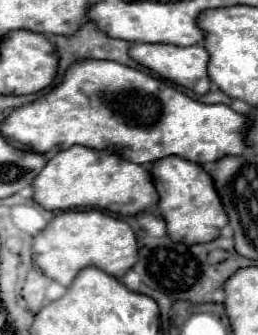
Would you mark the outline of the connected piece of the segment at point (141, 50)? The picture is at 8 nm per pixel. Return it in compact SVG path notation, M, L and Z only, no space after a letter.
M134 43L130 47L130 57L148 67L150 71L154 71L156 75L176 83L176 85L182 85L190 91L194 91L196 95L202 95L210 89L210 79L208 79L208 73L206 73L206 65L208 65L208 53L204 49L204 45L190 45L190 47L178 47L178 45L154 45L154 43Z

